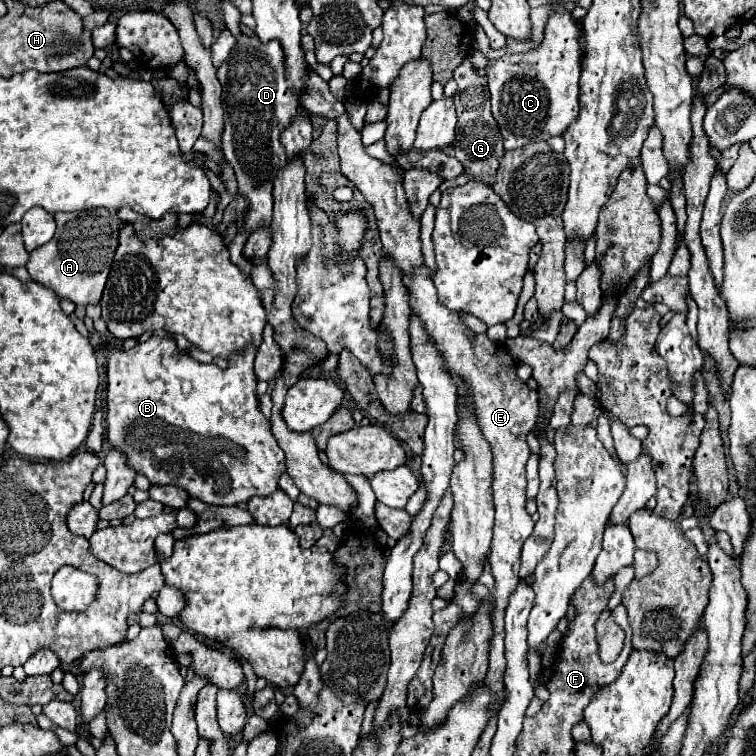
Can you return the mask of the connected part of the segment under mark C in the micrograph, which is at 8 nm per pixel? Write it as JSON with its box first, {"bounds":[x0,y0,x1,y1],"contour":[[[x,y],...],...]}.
{"bounds":[487,7,581,151],"contour":[[[557,7],[547,19],[545,37],[539,47],[527,53],[505,55],[493,61],[487,69],[487,87],[491,95],[491,111],[499,123],[499,131],[505,141],[505,151],[525,147],[535,141],[547,141],[549,137],[563,135],[563,131],[579,115],[579,75],[581,75],[581,49],[579,49],[579,29],[569,11]]]}

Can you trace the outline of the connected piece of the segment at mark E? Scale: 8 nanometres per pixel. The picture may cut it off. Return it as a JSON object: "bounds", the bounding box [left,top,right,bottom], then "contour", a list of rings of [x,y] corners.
{"bounds":[337,115,539,695],"contour":[[[343,115],[337,119],[337,135],[339,135],[339,157],[341,157],[341,173],[363,193],[367,203],[375,211],[377,229],[383,243],[383,257],[393,259],[395,267],[401,271],[403,285],[409,293],[409,305],[413,315],[423,323],[427,339],[435,345],[443,361],[447,363],[447,371],[451,379],[459,377],[465,385],[465,395],[457,395],[457,399],[465,399],[463,409],[475,417],[483,437],[491,445],[493,453],[493,491],[495,491],[495,529],[493,543],[489,553],[491,573],[495,577],[493,591],[493,629],[495,635],[491,639],[489,653],[489,673],[487,683],[497,695],[503,695],[503,671],[505,671],[505,647],[503,647],[503,613],[507,607],[509,595],[515,591],[519,583],[519,555],[523,541],[533,531],[533,519],[525,511],[525,465],[531,455],[527,447],[527,433],[533,431],[539,405],[537,391],[531,391],[517,375],[517,363],[505,353],[503,343],[493,343],[481,333],[473,333],[459,321],[459,315],[437,301],[435,283],[431,279],[431,269],[425,265],[425,257],[421,253],[419,239],[419,219],[411,217],[409,205],[403,193],[401,175],[393,171],[379,159],[373,159],[365,153],[361,143],[361,133],[353,129],[349,117]]]}

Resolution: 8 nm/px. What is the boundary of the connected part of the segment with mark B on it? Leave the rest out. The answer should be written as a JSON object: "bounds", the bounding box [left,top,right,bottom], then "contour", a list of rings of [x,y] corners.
{"bounds":[107,337,285,505],"contour":[[[149,337],[145,343],[135,345],[129,351],[115,351],[107,363],[107,443],[111,449],[123,451],[127,465],[149,479],[151,485],[175,485],[185,489],[191,497],[209,505],[245,505],[251,497],[267,497],[279,489],[279,477],[285,471],[285,453],[277,445],[269,421],[263,417],[257,401],[257,375],[253,371],[257,347],[249,345],[245,351],[227,357],[227,369],[219,369],[215,363],[199,363],[185,351],[179,351],[171,337]]]}

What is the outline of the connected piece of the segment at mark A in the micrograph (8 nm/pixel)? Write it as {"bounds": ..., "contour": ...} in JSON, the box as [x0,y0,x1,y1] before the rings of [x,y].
{"bounds":[27,209,121,305],"contour":[[[89,209],[89,211],[73,211],[73,213],[55,213],[57,231],[47,245],[31,251],[31,259],[27,263],[27,271],[35,283],[45,285],[47,289],[55,291],[61,299],[69,299],[75,305],[91,305],[99,303],[101,293],[107,283],[107,275],[111,271],[111,261],[117,249],[119,225],[121,219],[115,209]]]}

